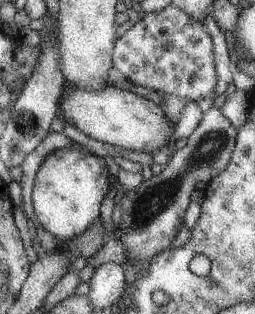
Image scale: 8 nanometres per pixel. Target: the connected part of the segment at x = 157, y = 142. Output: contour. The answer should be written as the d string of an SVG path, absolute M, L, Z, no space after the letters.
M66 82L61 95L61 111L65 121L73 124L100 142L107 142L126 150L138 150L152 154L155 150L169 144L176 125L169 122L163 108L132 91L127 91L108 84L97 91L83 89L74 83Z

